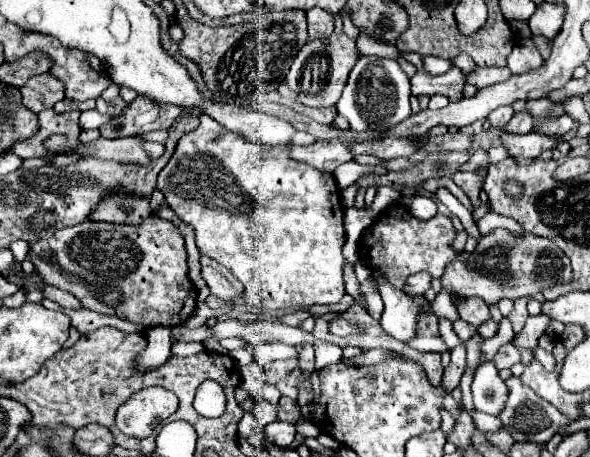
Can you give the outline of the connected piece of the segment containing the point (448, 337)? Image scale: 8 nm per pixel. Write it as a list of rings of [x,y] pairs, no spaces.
[[[439,320],[439,331],[444,342],[448,347],[449,352],[451,352],[450,349],[453,349],[456,346],[465,345],[465,341],[460,339],[459,336],[455,333],[452,327],[452,323],[449,320]]]

